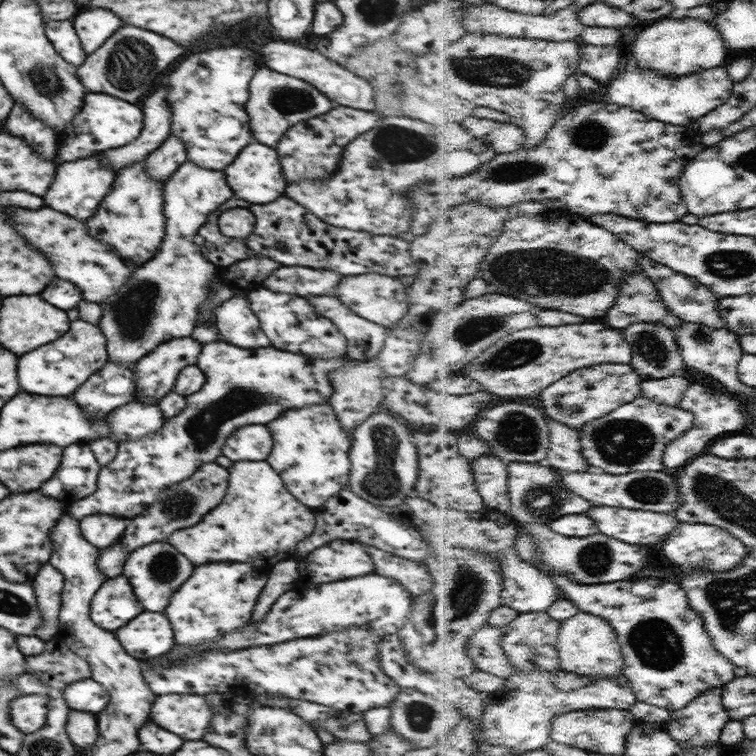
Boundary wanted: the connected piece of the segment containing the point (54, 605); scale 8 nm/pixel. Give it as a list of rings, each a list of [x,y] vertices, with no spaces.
[[[49,562],[39,568],[38,574],[30,582],[36,597],[36,603],[40,608],[42,621],[44,621],[40,628],[36,628],[34,635],[50,645],[57,641],[58,616],[64,583],[64,575]]]

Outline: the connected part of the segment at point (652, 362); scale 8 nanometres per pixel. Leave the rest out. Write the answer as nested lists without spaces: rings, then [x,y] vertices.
[[[639,322],[623,331],[634,349],[634,358],[631,363],[644,380],[670,378],[676,374],[684,373],[688,364],[673,328],[661,322]]]

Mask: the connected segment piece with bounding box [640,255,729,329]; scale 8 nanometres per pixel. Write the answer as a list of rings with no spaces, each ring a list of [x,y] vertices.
[[[643,255],[640,261],[641,270],[650,277],[661,290],[662,298],[674,313],[680,315],[687,322],[699,322],[714,328],[729,328],[728,321],[721,315],[718,296],[709,286],[702,284],[697,278],[688,277],[682,272],[674,271],[671,267],[658,263]]]

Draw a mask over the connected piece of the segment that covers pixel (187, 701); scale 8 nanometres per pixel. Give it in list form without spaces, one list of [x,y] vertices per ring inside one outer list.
[[[164,694],[154,700],[150,720],[184,740],[202,740],[212,718],[206,704],[198,694]]]

